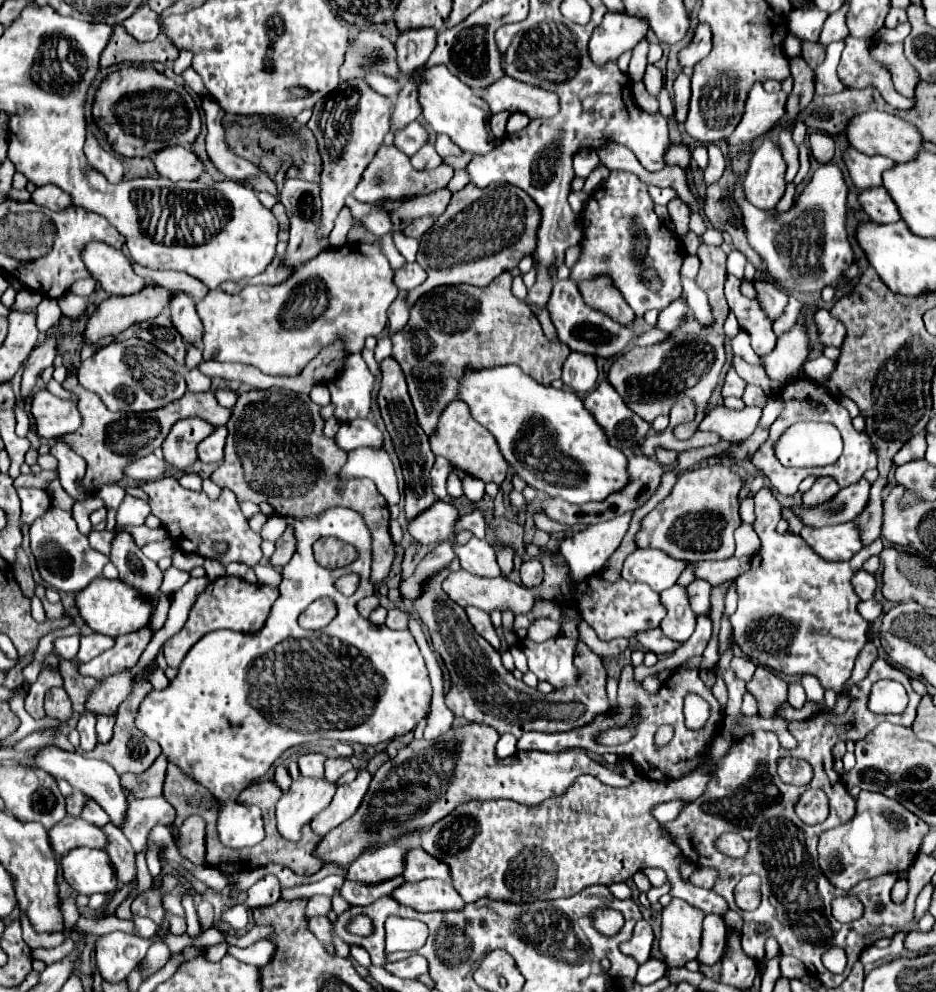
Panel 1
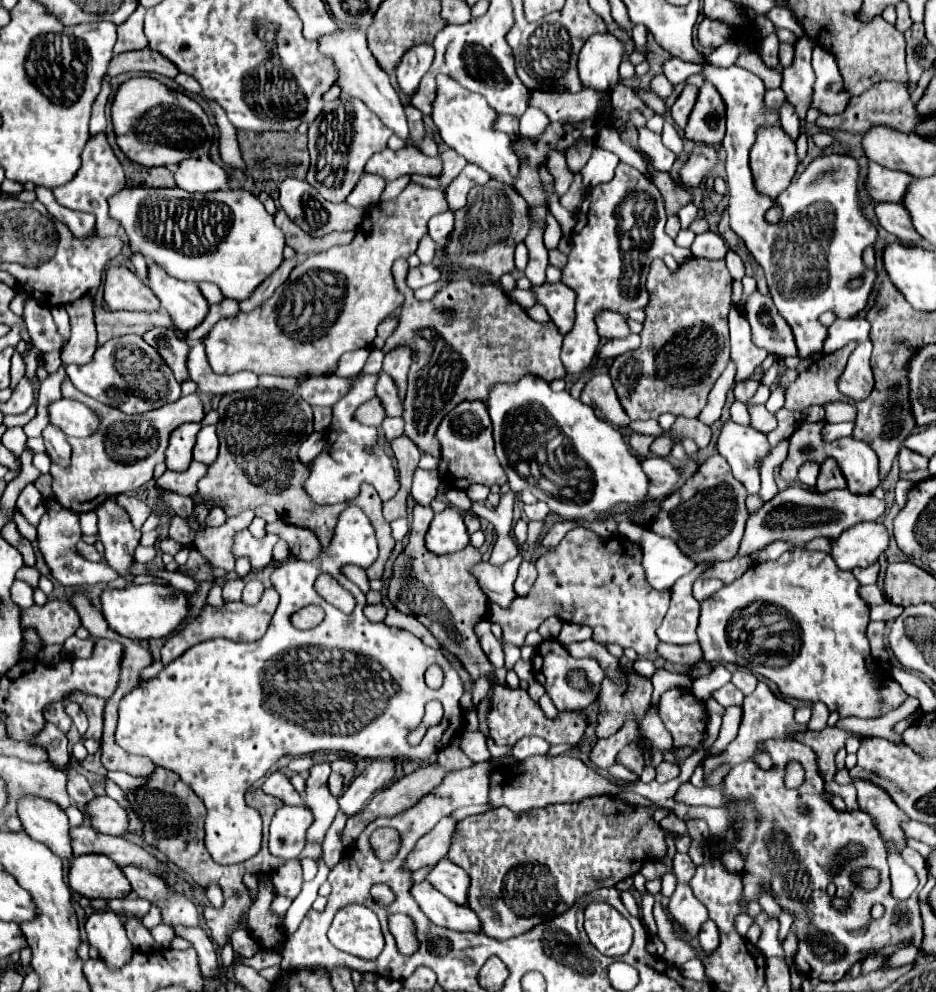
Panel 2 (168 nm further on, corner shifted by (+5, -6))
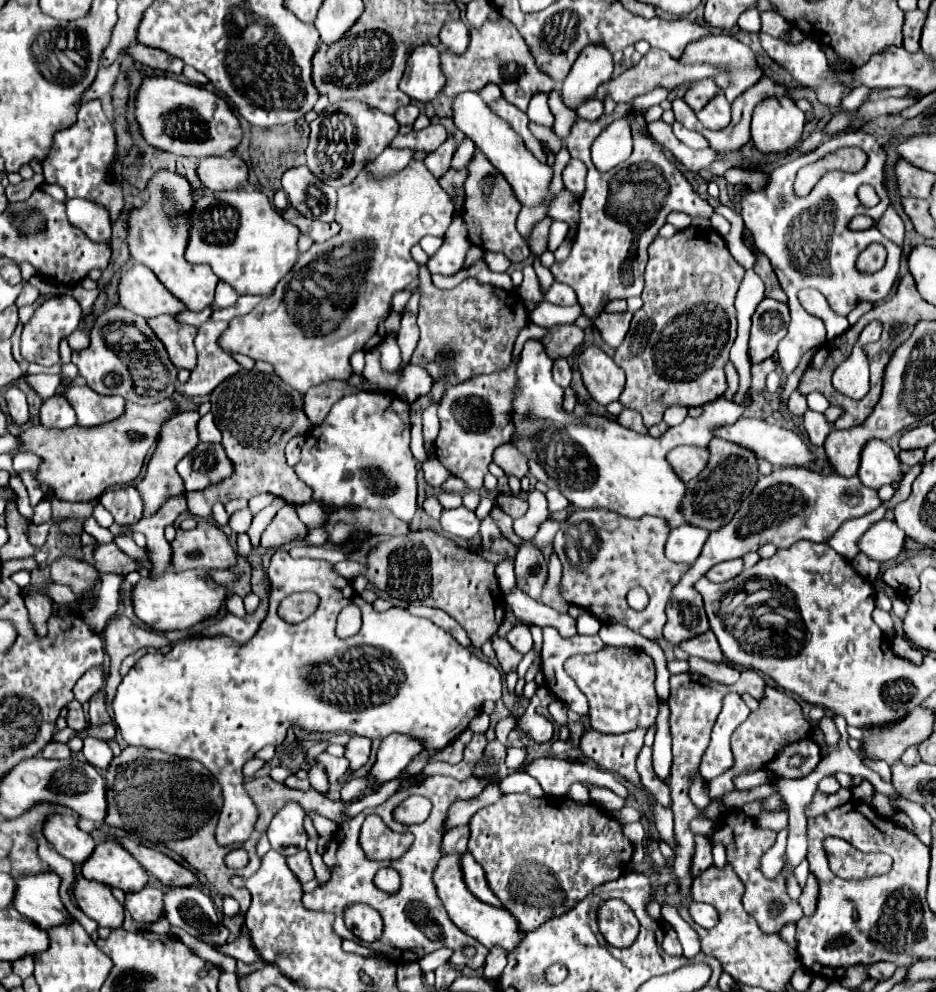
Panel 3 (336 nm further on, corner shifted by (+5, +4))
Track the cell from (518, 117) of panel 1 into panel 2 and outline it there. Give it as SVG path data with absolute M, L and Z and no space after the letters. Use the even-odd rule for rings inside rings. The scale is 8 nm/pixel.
M528 107L528 111L524 111L524 115L520 117L520 135L522 137L536 137L546 127L548 127L548 117L536 107Z

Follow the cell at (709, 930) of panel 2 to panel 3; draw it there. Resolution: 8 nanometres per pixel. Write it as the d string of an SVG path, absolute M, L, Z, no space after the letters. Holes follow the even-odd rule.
M692 901L688 905L688 913L694 919L694 923L698 923L704 929L712 929L712 925L718 923L718 913L708 903L696 903L696 901Z

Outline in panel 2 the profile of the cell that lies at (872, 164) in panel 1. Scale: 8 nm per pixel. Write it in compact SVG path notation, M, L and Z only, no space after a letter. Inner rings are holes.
M878 163L868 165L866 175L866 191L874 201L894 201L898 203L908 189L912 175L904 171L892 171Z

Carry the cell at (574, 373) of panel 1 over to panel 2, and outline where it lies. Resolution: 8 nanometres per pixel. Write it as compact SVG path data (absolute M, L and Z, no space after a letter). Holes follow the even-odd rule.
M620 165L612 181L588 191L582 207L576 213L572 251L568 255L566 267L562 269L562 283L566 283L578 295L576 323L574 329L564 337L562 347L562 363L568 377L580 377L592 367L600 343L594 325L596 311L610 309L628 315L632 309L644 309L648 305L648 289L644 283L650 261L672 255L680 265L690 259L692 253L688 249L676 247L674 239L664 233L664 223L664 203L656 185L630 165ZM626 209L628 221L624 223L628 225L620 225L622 221L618 215Z

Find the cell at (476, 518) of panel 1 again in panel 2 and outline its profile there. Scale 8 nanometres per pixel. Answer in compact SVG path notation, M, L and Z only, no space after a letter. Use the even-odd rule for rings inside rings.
M474 483L474 485L470 485L470 487L466 489L466 495L468 495L470 501L480 501L480 503L484 503L486 497L488 497L488 487Z

